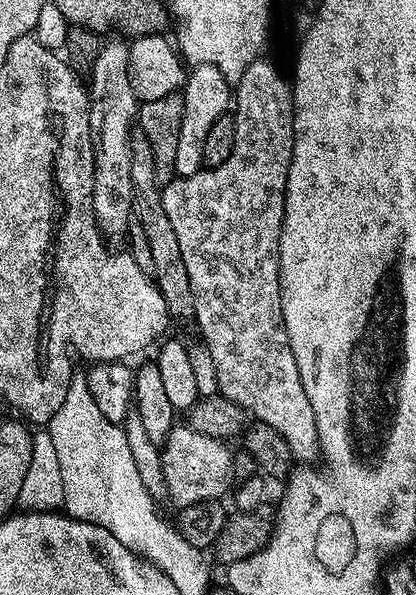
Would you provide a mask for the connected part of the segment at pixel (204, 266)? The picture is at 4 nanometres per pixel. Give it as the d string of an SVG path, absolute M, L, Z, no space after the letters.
M264 60L250 63L235 82L236 122L230 159L213 169L205 167L189 177L176 177L172 184L163 186L162 207L166 207L174 235L178 235L182 263L186 263L190 291L194 291L194 324L200 328L204 336L202 344L214 359L219 394L240 405L259 424L274 427L286 439L286 447L290 447L297 462L312 463L321 456L318 423L306 387L302 387L298 363L294 363L280 298L280 236L286 179L294 147L292 87L274 62Z

